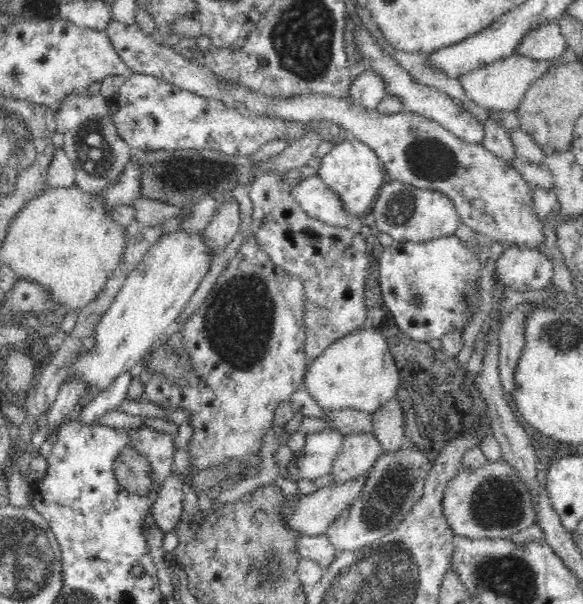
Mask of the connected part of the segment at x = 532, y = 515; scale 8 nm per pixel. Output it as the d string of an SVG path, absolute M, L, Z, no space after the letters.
M501 458L498 462L486 462L478 469L462 469L448 483L442 500L443 514L449 528L460 537L470 539L504 539L514 533L530 527L538 521L538 510L530 496L530 488L526 485L516 470Z

